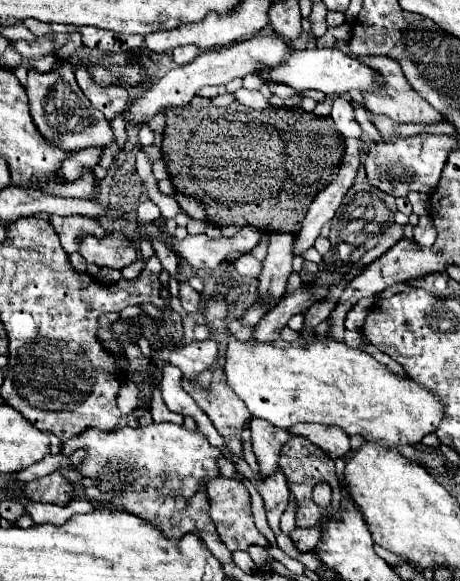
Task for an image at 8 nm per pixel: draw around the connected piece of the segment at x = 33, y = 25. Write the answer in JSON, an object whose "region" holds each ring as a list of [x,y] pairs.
{"region":[[[25,19],[25,21],[17,21],[17,23],[27,25],[35,35],[49,35],[49,29],[51,29],[47,23],[41,23],[41,21],[35,21],[35,19]]]}

